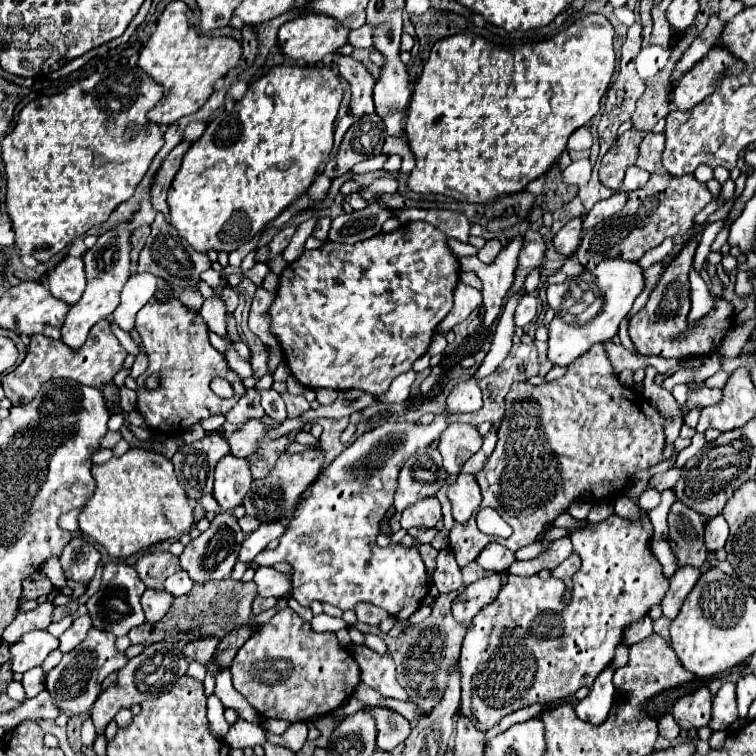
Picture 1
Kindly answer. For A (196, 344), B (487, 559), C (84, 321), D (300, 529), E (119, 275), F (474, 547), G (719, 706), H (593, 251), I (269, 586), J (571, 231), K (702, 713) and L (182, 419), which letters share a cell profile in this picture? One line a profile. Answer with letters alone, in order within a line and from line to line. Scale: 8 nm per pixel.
A L
B
C E
D
F
G
H
I
J
K

